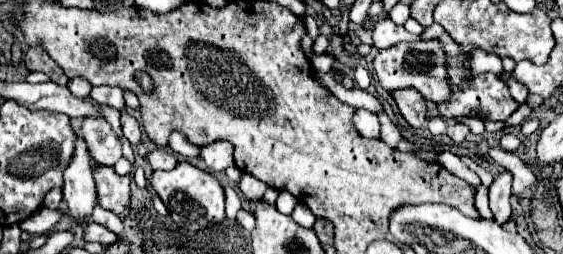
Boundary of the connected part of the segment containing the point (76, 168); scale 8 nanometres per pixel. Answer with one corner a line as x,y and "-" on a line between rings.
78,136
74,144
74,154
64,172
64,204
68,206
74,224
88,220
92,208
96,206
96,184
92,176
92,156
86,142

